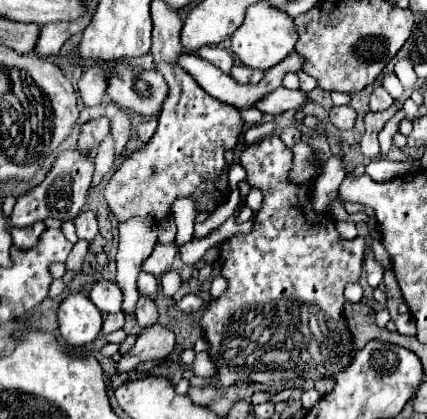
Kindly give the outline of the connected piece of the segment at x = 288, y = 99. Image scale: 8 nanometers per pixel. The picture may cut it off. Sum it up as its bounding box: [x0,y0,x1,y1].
[256,87,308,115]

